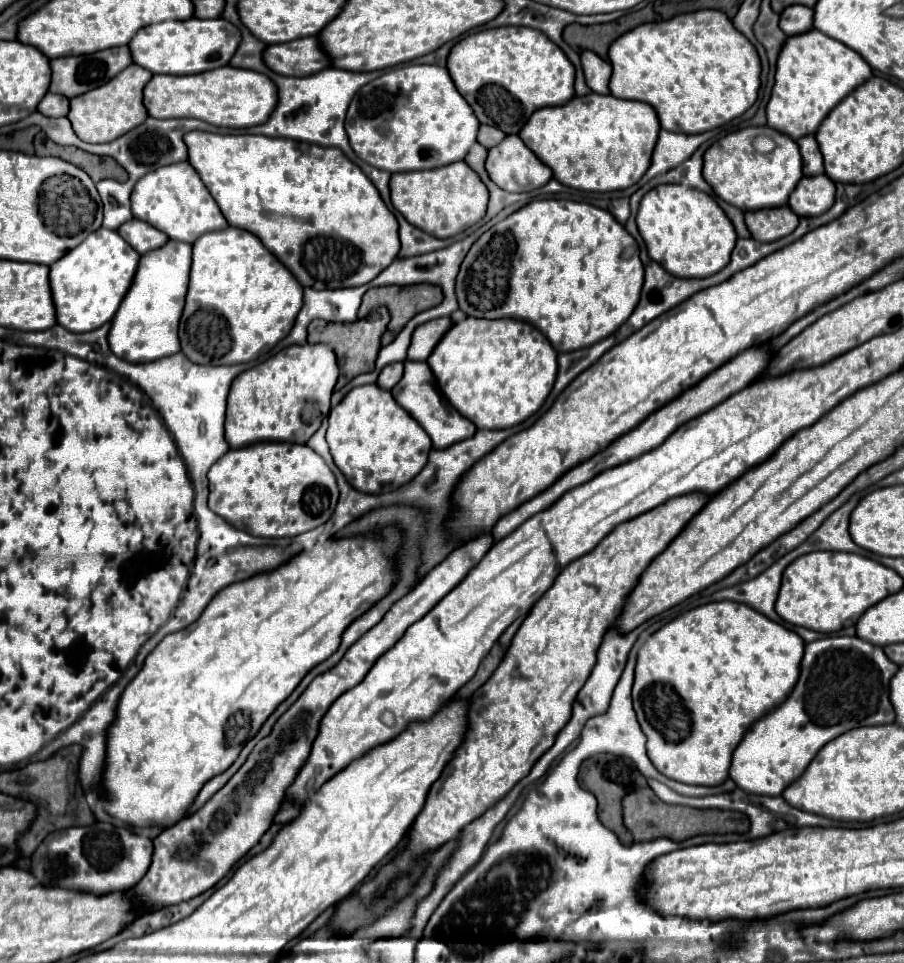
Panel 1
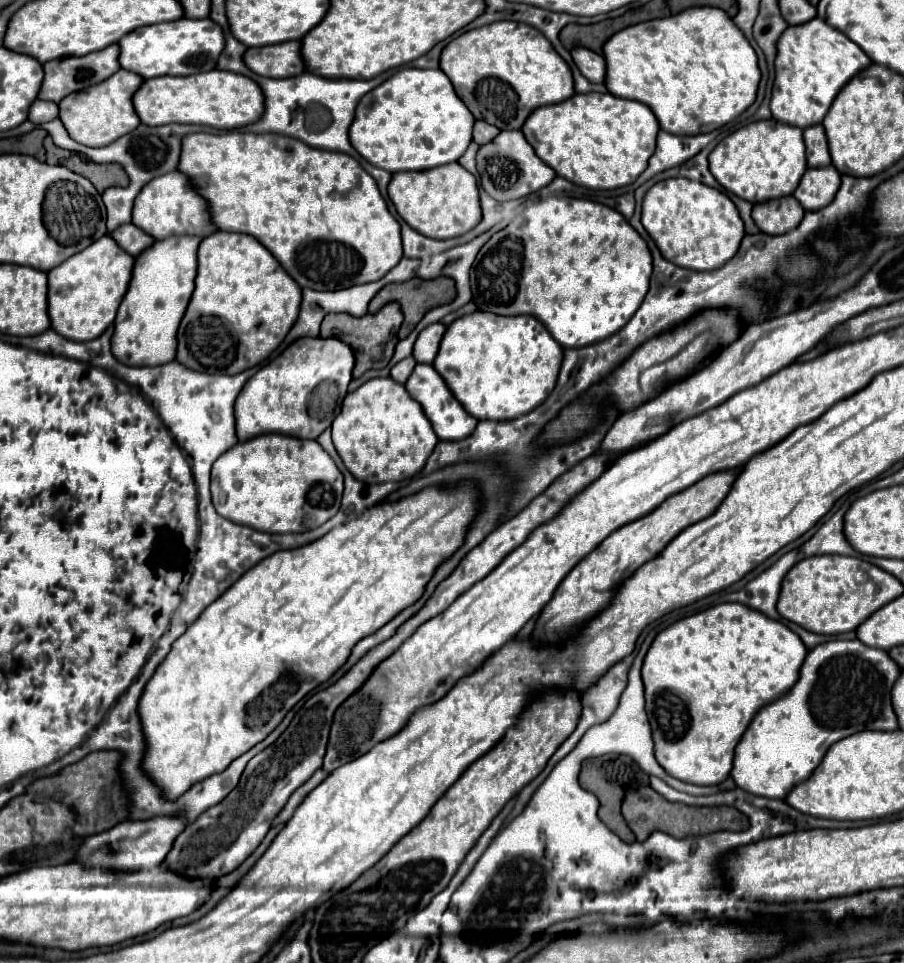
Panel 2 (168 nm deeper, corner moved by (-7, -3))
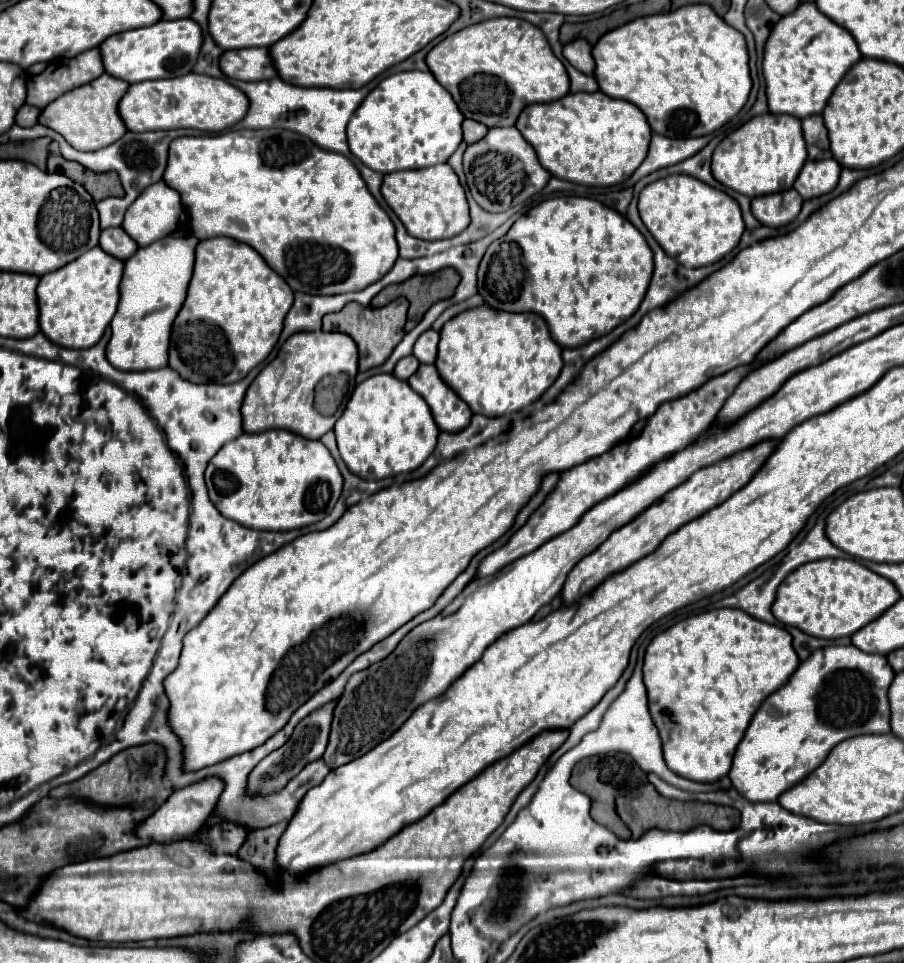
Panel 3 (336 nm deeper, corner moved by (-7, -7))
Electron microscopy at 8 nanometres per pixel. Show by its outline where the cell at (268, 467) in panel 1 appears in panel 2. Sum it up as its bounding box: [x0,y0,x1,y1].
[211,434,343,534]

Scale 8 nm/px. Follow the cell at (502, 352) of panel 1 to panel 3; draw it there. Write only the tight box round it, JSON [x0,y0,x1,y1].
[435,306,563,416]

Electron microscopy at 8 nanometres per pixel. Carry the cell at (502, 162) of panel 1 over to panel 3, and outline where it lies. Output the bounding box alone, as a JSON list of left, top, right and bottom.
[463,128,551,212]

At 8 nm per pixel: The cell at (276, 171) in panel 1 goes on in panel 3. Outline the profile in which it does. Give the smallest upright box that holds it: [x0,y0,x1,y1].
[163,128,399,294]

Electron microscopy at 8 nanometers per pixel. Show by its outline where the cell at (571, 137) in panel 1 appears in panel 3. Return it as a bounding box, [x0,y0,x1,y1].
[517,92,651,186]

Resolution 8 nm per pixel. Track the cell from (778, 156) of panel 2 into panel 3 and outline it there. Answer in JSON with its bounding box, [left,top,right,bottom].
[711,114,807,198]

